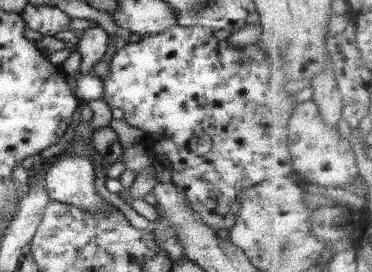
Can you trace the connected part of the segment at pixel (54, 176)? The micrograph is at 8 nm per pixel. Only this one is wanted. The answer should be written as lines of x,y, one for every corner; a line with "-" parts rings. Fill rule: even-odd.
63,155
55,159
45,171
45,188
51,199
71,204
90,214
108,214
109,204
98,195
95,186
95,168
92,158

